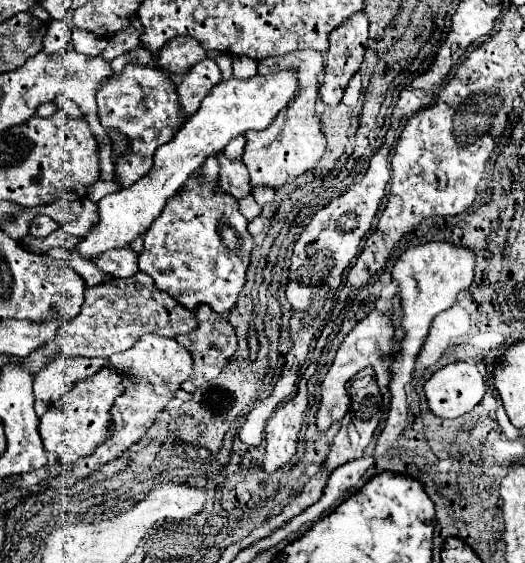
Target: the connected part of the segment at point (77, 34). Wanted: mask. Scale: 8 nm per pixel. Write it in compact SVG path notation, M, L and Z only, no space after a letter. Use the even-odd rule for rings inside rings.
M73 28L73 48L77 52L83 52L87 56L99 56L106 48L108 39L102 36L95 36L91 32Z

